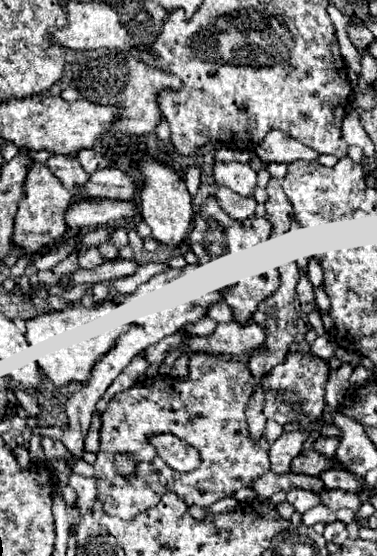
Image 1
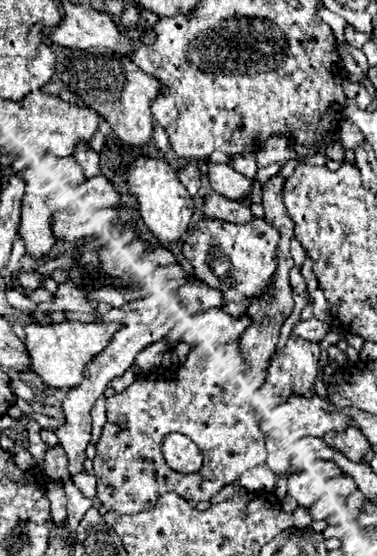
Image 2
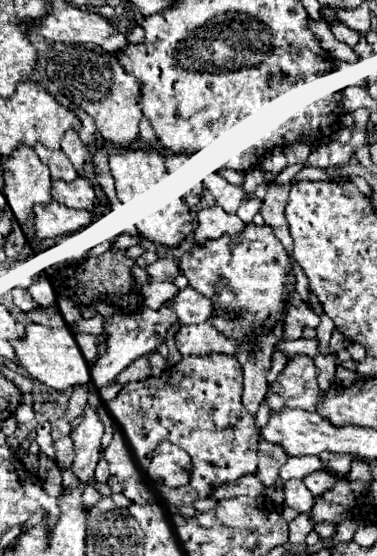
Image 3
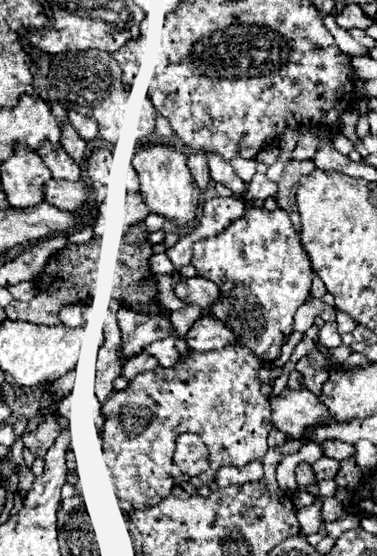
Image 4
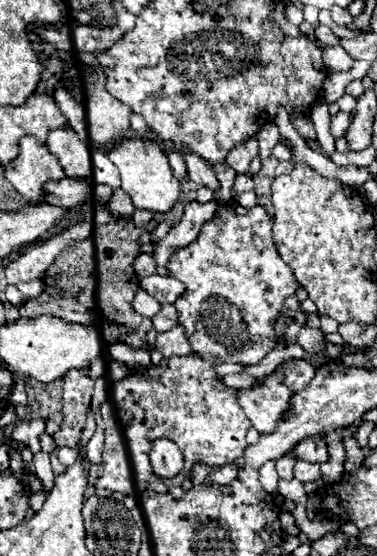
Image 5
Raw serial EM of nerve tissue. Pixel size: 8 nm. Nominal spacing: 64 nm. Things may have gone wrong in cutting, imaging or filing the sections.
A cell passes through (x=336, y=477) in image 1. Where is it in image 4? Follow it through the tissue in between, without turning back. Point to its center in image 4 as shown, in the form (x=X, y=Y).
(x=326, y=468)

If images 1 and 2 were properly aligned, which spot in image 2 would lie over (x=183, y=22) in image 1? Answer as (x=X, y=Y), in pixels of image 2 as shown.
(x=184, y=33)

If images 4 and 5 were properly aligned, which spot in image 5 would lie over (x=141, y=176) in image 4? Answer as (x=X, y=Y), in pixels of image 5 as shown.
(x=122, y=178)

